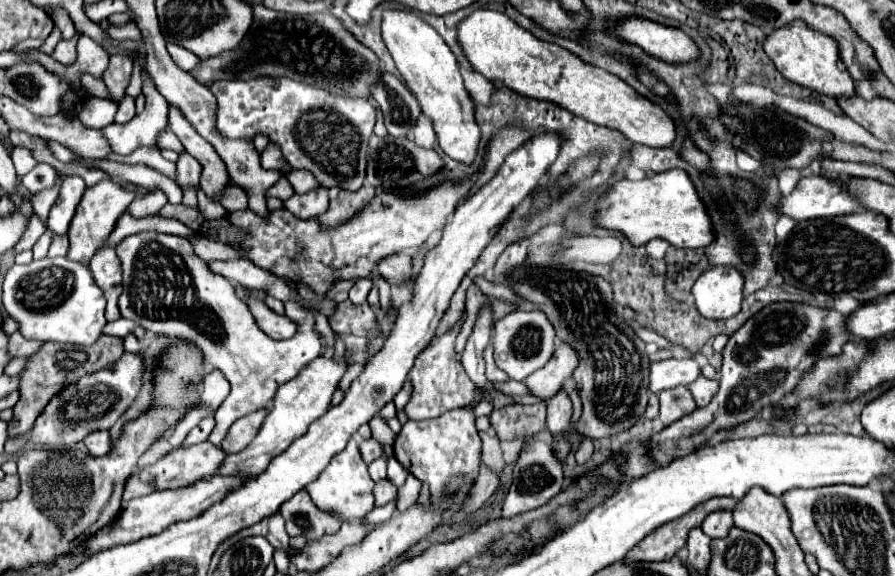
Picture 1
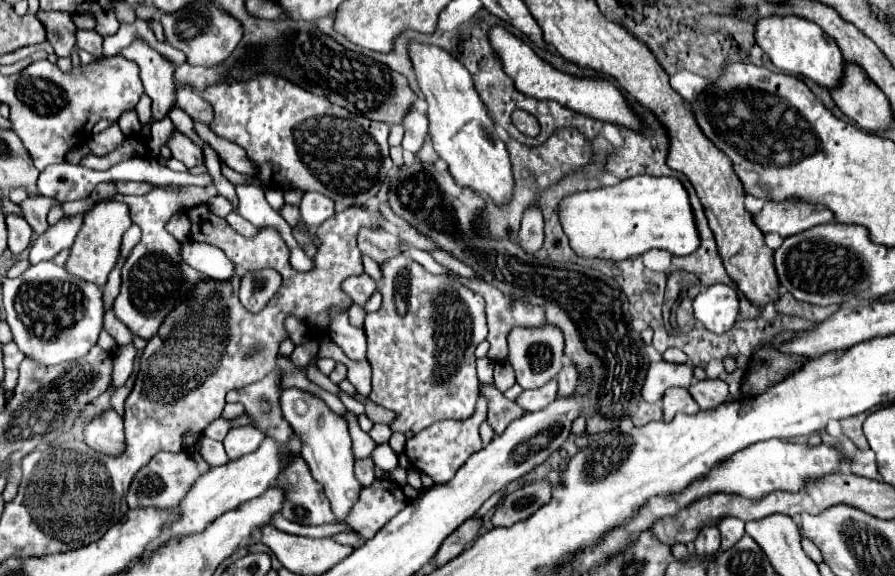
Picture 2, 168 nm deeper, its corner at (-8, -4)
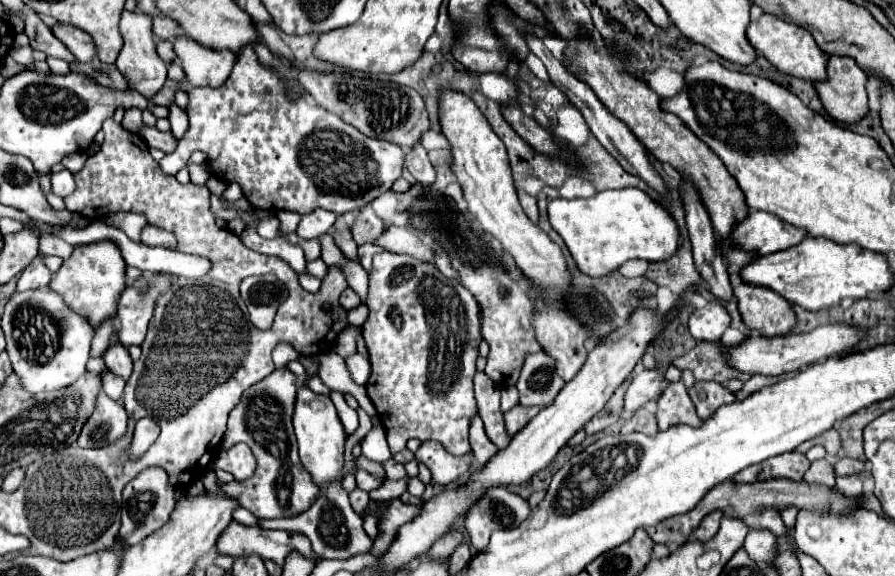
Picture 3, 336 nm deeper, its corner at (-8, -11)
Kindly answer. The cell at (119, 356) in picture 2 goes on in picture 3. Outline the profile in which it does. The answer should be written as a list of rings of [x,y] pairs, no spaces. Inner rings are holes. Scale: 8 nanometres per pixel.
[[[109,371],[103,375],[103,391],[105,391],[111,399],[119,401],[119,399],[123,397],[123,387],[125,387],[125,383],[123,383],[121,379],[115,379]]]

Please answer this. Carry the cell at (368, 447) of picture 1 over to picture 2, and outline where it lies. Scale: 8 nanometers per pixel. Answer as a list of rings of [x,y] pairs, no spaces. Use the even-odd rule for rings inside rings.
[[[363,458],[355,462],[355,476],[363,486],[369,486],[375,480],[375,462],[371,458]]]

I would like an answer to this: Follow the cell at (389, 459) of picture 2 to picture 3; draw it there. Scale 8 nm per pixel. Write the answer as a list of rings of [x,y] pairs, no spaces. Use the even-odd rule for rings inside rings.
[[[381,423],[373,425],[371,431],[361,439],[361,449],[363,449],[363,455],[367,455],[369,459],[375,459],[377,463],[385,463],[387,459],[391,459],[391,451],[385,439],[385,429]]]

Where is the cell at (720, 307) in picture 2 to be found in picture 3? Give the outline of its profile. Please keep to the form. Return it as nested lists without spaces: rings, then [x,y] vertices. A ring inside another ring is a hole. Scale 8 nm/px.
[[[711,301],[701,309],[695,309],[689,317],[689,331],[697,341],[717,343],[723,331],[729,327],[731,317],[723,303]]]

